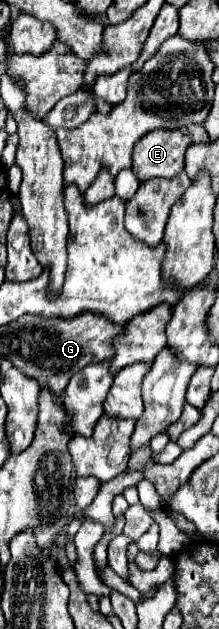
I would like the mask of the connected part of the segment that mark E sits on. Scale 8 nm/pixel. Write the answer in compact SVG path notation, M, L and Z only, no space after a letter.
M152 130L132 152L132 172L140 182L150 178L172 178L184 168L188 140L184 130Z

